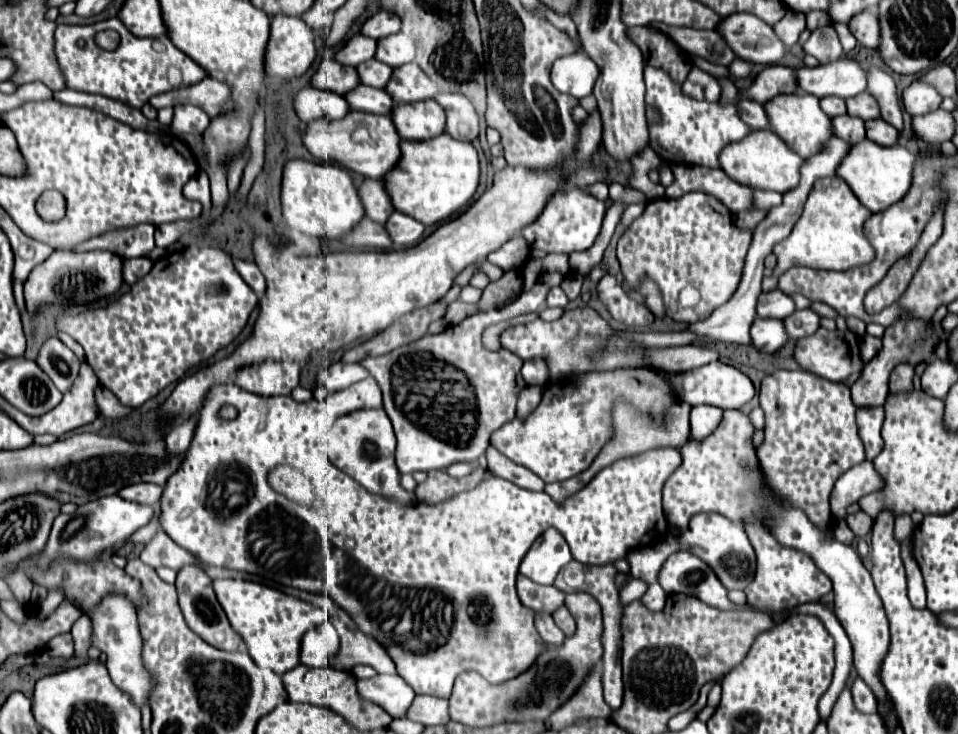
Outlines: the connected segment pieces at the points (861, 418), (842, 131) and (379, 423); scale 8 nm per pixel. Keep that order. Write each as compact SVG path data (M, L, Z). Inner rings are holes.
M882 407L858 409L856 421L858 421L858 435L866 447L866 461L874 461L874 457L884 447L884 441L880 437L880 427L884 421L884 409Z
M838 115L834 117L834 137L840 139L850 139L850 143L858 143L862 139L866 139L866 129L864 129L864 121L852 115Z
M358 409L348 415L342 415L336 419L328 435L328 457L338 469L354 477L368 491L394 497L410 505L414 503L416 497L414 493L408 493L400 487L400 473L394 463L394 449L396 449L396 437L384 409Z

